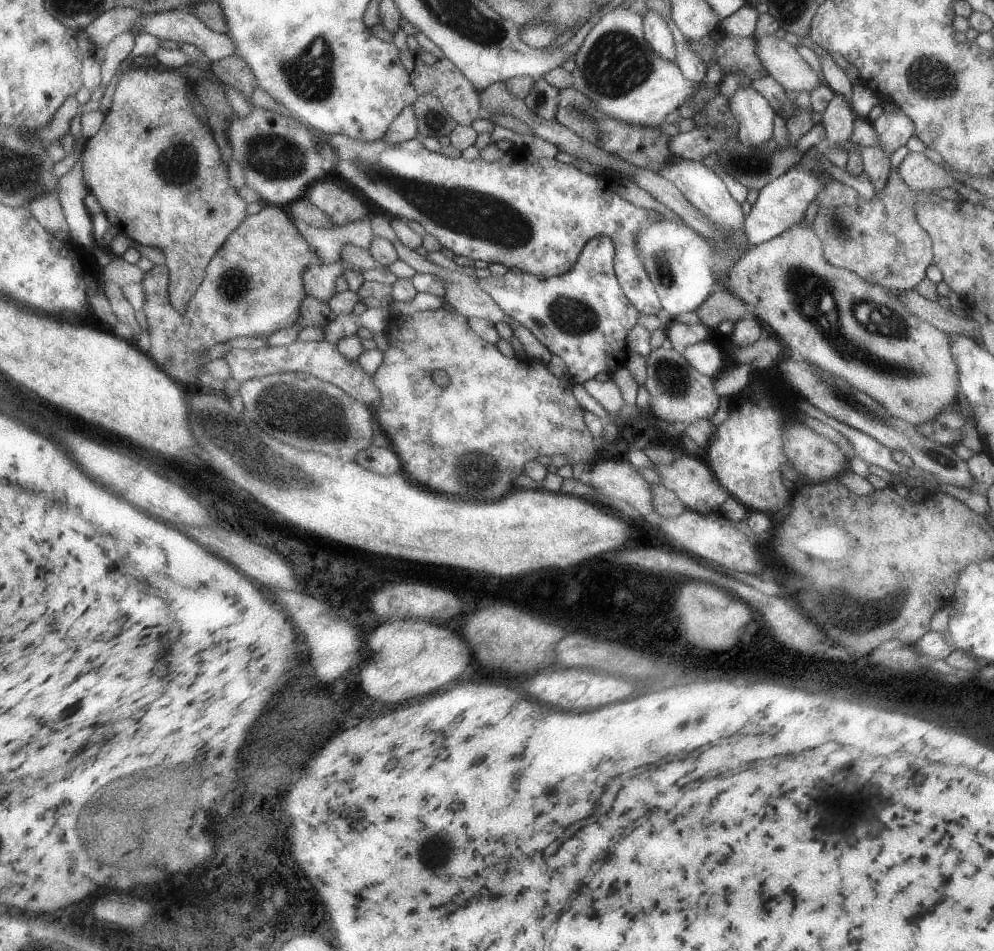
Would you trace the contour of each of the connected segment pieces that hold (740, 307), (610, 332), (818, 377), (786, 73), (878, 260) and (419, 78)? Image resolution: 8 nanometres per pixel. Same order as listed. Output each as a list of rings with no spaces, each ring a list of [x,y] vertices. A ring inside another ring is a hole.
[[[717,288],[696,310],[702,323],[707,327],[718,326],[722,321],[735,323],[755,318],[755,308],[742,302],[726,289]]]
[[[607,236],[588,242],[581,261],[568,274],[547,277],[529,272],[508,271],[480,279],[484,287],[511,315],[569,367],[572,380],[584,384],[597,374],[616,373],[628,358],[629,330],[640,321],[641,313],[630,302],[613,267],[615,244]]]
[[[794,355],[794,358],[786,358],[786,360],[776,362],[776,364],[778,364],[782,376],[786,378],[786,382],[792,384],[816,408],[820,408],[822,412],[840,422],[869,434],[884,446],[904,452],[913,460],[914,465],[922,468],[924,474],[929,478],[934,478],[942,485],[954,485],[965,489],[970,489],[974,484],[967,461],[960,458],[951,446],[940,444],[928,438],[923,432],[920,432],[916,425],[892,416],[874,398],[862,391],[850,388],[846,384],[846,380],[832,376],[827,373],[827,370],[812,365],[810,361],[799,355]]]
[[[776,34],[755,38],[755,51],[762,66],[786,91],[811,92],[820,80],[806,60],[798,53],[793,43],[778,39]]]
[[[891,166],[887,185],[882,191],[876,192],[873,199],[865,199],[854,188],[830,178],[823,172],[827,184],[816,199],[820,207],[813,221],[815,233],[823,244],[823,257],[830,265],[854,271],[868,282],[889,288],[894,291],[914,289],[927,277],[927,268],[933,264],[933,240],[920,226],[915,217],[914,207],[920,201],[920,192],[913,191],[899,173],[899,166]]]
[[[424,34],[414,35],[420,45],[420,50],[432,53],[438,61],[433,65],[419,59],[418,52],[403,52],[403,61],[411,67],[414,84],[417,86],[421,95],[436,95],[440,97],[448,107],[450,114],[459,122],[460,125],[472,127],[480,118],[484,117],[482,95],[479,88],[464,74],[463,70],[452,60],[446,58],[446,54],[439,46]]]

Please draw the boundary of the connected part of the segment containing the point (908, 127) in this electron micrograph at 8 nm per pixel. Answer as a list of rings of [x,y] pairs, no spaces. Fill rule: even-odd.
[[[900,108],[896,112],[883,112],[874,120],[873,127],[879,138],[876,147],[880,147],[889,157],[895,154],[895,150],[906,145],[915,134],[914,123]]]

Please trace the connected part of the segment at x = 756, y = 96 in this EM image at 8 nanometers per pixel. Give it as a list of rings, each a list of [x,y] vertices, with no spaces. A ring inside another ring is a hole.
[[[734,74],[745,80],[745,85],[729,99],[732,114],[737,120],[738,138],[745,145],[759,147],[773,138],[776,112],[759,92],[747,84],[748,76]]]

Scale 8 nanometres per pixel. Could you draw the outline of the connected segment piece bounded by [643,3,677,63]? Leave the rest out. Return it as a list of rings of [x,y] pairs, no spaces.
[[[649,3],[647,11],[643,16],[645,39],[649,42],[649,47],[660,58],[665,58],[667,61],[675,63],[677,54],[672,31],[661,16],[649,10],[651,6],[652,4]]]

